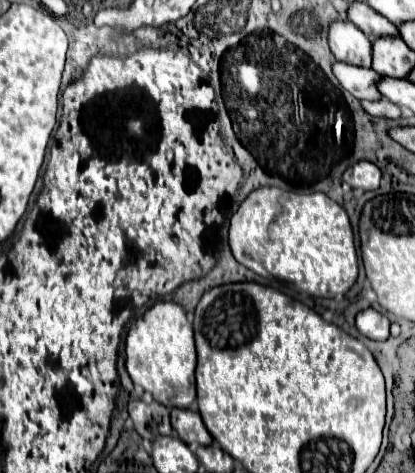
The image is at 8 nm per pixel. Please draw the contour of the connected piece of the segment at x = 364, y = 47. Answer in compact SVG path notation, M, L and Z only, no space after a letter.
M336 19L328 29L328 45L338 61L358 67L370 67L370 41L350 21Z

